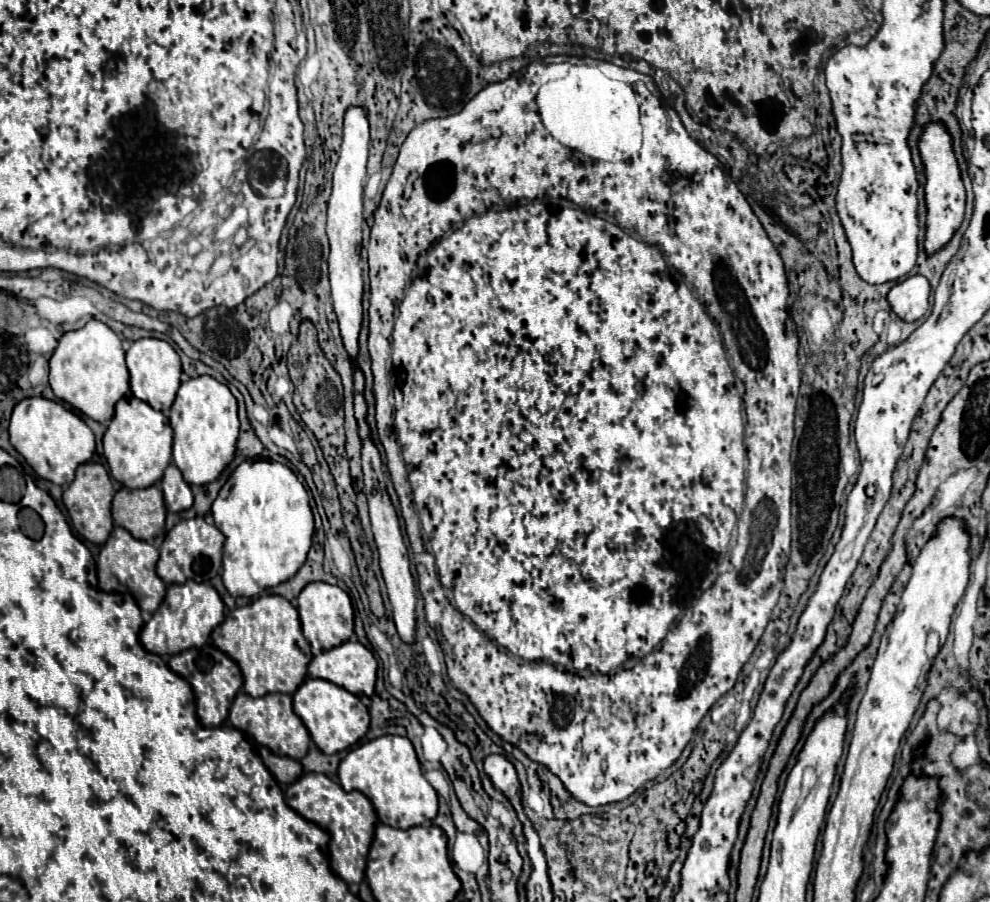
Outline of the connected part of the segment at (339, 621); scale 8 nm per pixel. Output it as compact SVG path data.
M311 582L307 584L299 594L299 618L303 636L311 644L313 652L323 652L333 646L339 646L341 642L349 640L353 634L353 606L347 592L343 592L339 586L331 586L325 582Z

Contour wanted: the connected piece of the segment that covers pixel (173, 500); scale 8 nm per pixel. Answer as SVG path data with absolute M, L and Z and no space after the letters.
M171 462L159 482L163 496L165 496L165 506L169 512L181 512L189 510L193 506L193 494L189 484L183 480L179 468Z

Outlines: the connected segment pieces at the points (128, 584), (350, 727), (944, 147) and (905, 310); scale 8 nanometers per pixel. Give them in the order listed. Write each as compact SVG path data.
M115 526L109 540L101 546L101 552L97 558L99 586L105 592L131 592L141 610L155 612L167 592L165 582L155 574L157 560L159 560L159 550L155 546L151 546L145 540L137 540L121 526Z
M307 678L299 686L299 690L293 694L293 710L307 726L313 742L325 754L337 754L355 746L369 728L369 712L361 700L355 694L319 678Z
M927 124L925 132L919 142L921 158L925 162L925 174L927 174L927 186L925 186L925 200L927 200L927 236L925 236L925 250L927 254L937 252L943 248L953 232L963 222L965 212L965 188L961 182L961 174L957 168L957 160L951 150L951 138L947 130L941 124Z
M909 276L905 278L905 282L899 282L891 288L891 292L887 294L887 300L899 318L907 322L915 322L929 308L929 292L931 288L927 278Z

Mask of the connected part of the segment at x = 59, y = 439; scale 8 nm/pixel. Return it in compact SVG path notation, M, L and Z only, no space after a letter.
M25 398L21 400L11 414L9 424L11 444L15 450L29 462L29 466L45 480L53 484L69 484L75 478L79 464L91 460L95 452L95 434L83 422L79 414L65 408L59 402L47 398Z

